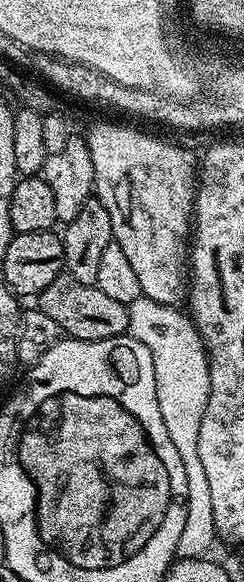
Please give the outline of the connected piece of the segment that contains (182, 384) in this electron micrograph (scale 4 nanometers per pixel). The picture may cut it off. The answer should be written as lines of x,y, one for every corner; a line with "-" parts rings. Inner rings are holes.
140,297
127,304
127,312
131,322
129,334
141,341
141,345
145,345
149,353
153,353
153,373
157,381
157,401
161,405
161,417
165,417
165,430
177,448
181,465
185,465
187,512
175,554
179,559
201,559
217,543
209,481
205,477
205,469
201,466
201,456
197,449
201,417
205,417
205,405
209,401
207,349
194,322
184,312
183,316
179,307
170,307
153,299

